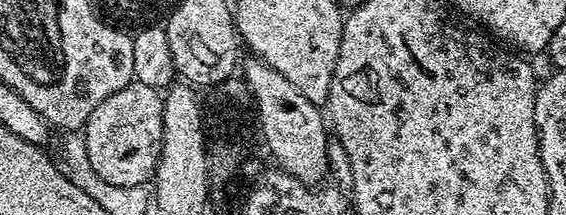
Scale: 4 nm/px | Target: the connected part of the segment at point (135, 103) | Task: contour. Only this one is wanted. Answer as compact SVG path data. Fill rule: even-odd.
M134 80L107 96L107 100L91 112L83 127L87 156L93 171L107 180L107 184L143 186L156 175L165 131L164 107L164 97L155 88L147 88L147 84Z

